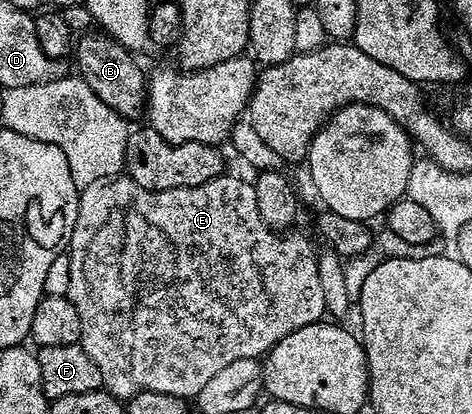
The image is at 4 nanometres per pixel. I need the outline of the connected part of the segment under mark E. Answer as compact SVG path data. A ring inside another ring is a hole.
M128 174L99 178L91 186L80 189L81 201L79 214L75 218L75 230L69 239L67 253L70 258L69 301L79 310L81 319L80 346L82 350L99 366L99 374L104 391L118 398L128 398L143 390L159 390L159 394L175 394L186 398L196 398L199 390L223 366L239 362L239 358L264 357L269 349L274 348L287 334L299 330L308 324L316 324L326 315L323 300L322 283L319 282L318 249L297 230L290 231L280 240L278 233L263 222L259 214L259 202L255 202L255 190L247 179L222 174L203 186L190 188L172 188L162 192L152 192Z

